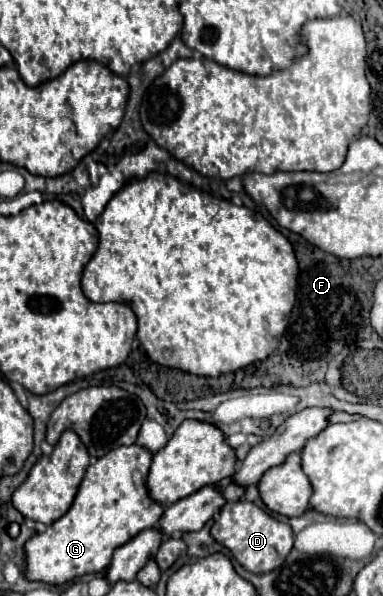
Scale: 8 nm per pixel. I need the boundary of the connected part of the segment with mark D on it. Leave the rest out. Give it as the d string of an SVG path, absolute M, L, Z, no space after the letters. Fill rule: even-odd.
M236 501L236 503L226 503L222 511L218 513L218 519L214 521L210 535L230 549L234 559L248 569L250 573L270 573L272 569L280 567L284 559L288 557L292 545L294 545L294 535L288 523L282 523L268 513L264 513L260 507L256 507L250 501Z

